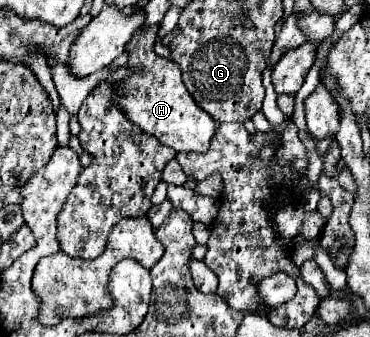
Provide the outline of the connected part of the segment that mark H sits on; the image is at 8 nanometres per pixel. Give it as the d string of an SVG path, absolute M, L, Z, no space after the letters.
M158 25L136 29L130 43L126 45L128 69L132 69L132 75L114 83L114 95L122 97L114 103L134 125L142 129L142 133L156 137L162 145L168 145L174 151L204 153L210 147L210 139L214 137L218 123L214 123L214 119L194 103L192 95L182 83L180 67L174 61L154 53L156 31Z

